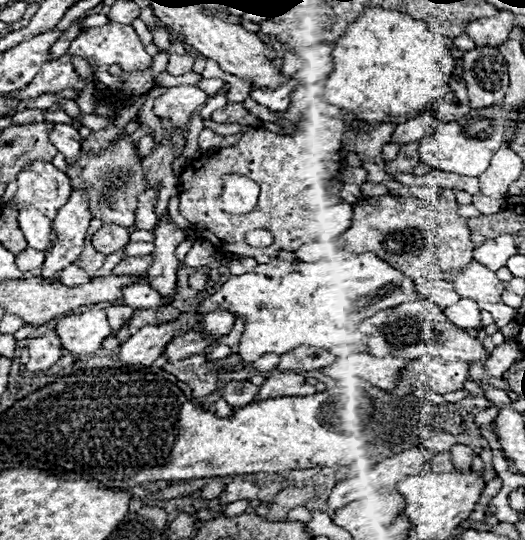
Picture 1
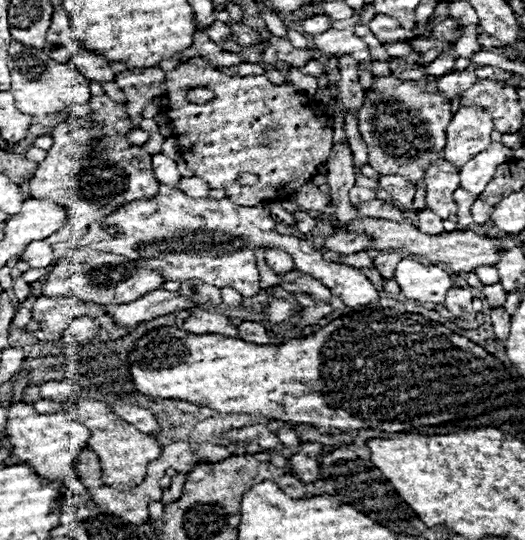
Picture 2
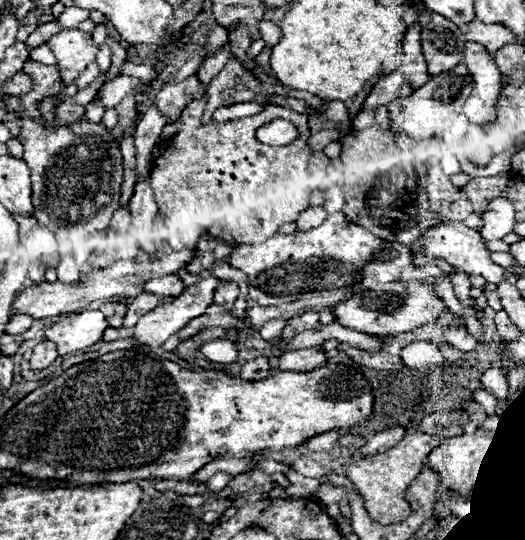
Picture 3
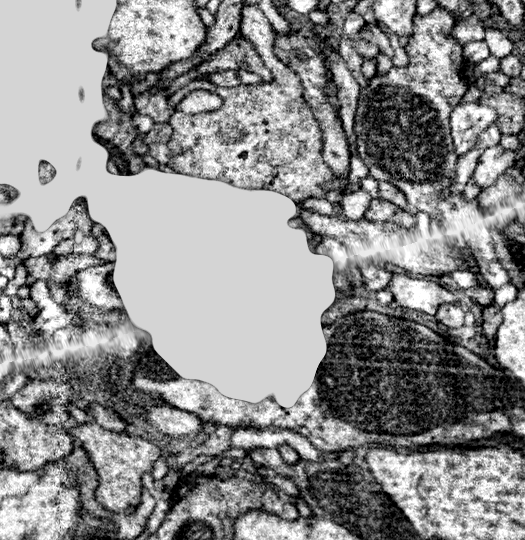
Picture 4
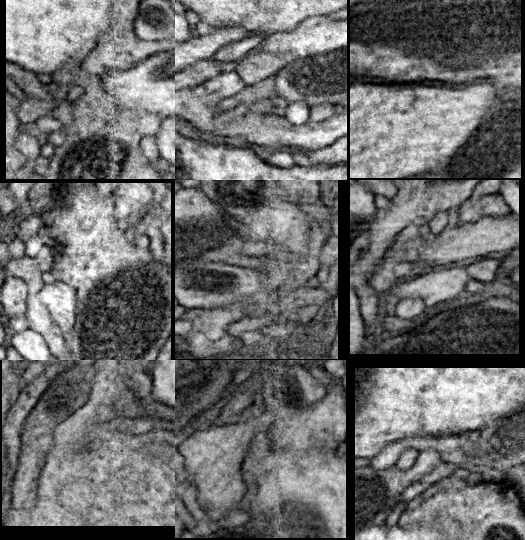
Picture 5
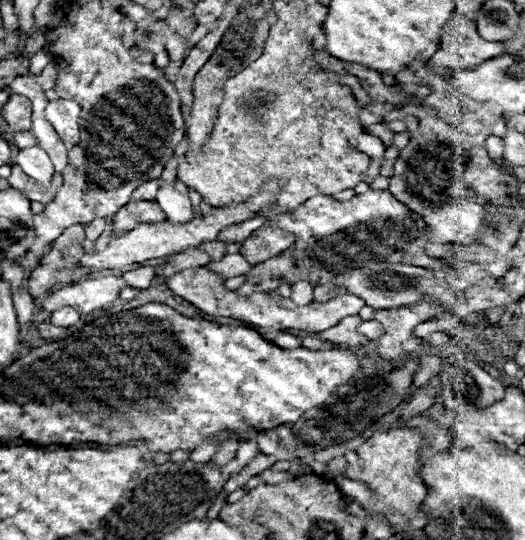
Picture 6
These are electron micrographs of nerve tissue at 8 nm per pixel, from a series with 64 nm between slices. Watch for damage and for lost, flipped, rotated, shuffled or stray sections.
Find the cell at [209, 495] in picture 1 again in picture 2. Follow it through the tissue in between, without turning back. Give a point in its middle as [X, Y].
[291, 439]

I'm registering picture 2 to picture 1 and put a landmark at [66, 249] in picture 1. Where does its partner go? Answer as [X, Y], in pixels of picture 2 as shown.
[441, 200]

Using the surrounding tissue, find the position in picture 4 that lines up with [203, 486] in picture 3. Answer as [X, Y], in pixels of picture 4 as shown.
[299, 457]

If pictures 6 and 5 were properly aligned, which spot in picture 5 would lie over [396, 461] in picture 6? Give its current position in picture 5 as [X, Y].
[217, 458]

